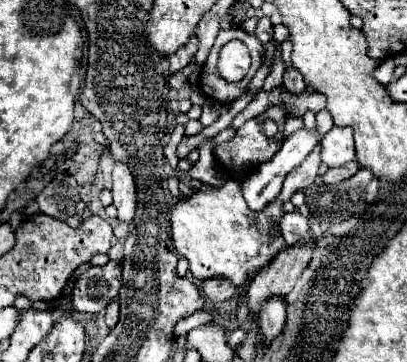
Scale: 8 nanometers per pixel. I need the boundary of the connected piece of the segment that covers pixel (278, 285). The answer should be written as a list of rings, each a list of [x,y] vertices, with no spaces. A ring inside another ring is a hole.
[[[309,239],[309,243],[303,243],[301,247],[287,247],[281,255],[277,255],[277,259],[273,259],[273,263],[269,263],[269,267],[263,267],[249,291],[247,291],[247,305],[253,313],[253,317],[259,313],[261,305],[271,297],[271,295],[287,295],[295,281],[301,277],[303,269],[309,265],[311,255],[315,249],[315,241]]]

